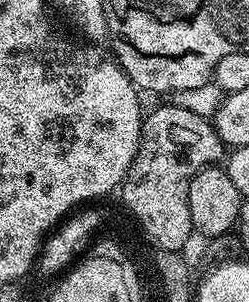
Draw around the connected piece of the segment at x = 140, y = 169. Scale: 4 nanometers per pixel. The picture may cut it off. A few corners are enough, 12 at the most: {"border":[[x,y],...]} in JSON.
{"border":[[186,106],[144,115],[119,187],[164,246],[194,237],[191,180],[227,147]]}

